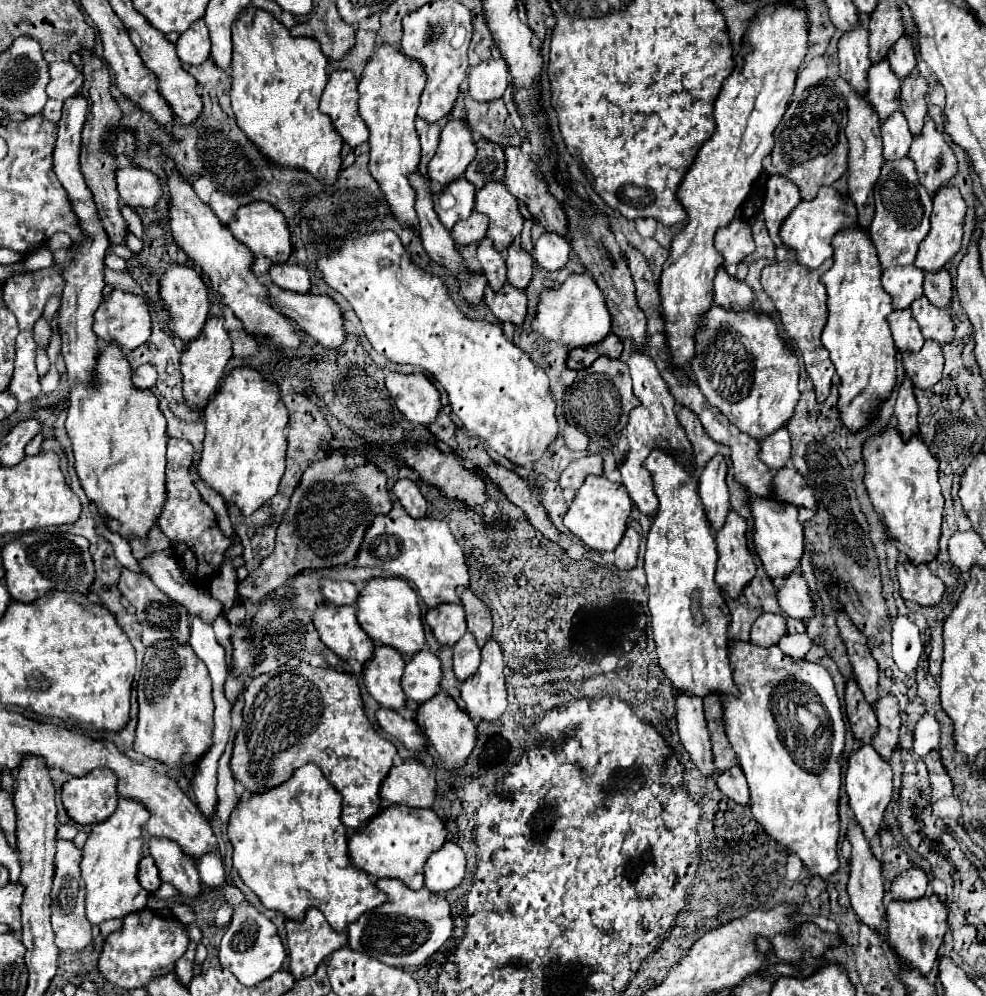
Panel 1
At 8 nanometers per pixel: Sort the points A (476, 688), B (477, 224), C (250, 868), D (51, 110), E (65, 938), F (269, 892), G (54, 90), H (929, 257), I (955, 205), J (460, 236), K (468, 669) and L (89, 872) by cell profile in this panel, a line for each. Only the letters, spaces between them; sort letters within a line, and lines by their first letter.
A
B J
C F
D
E
G
H I
K
L

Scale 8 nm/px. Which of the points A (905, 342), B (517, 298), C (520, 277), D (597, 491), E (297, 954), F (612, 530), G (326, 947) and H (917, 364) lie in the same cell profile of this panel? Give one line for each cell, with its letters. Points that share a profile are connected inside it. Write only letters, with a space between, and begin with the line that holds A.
A
B
C
D F
E G
H

